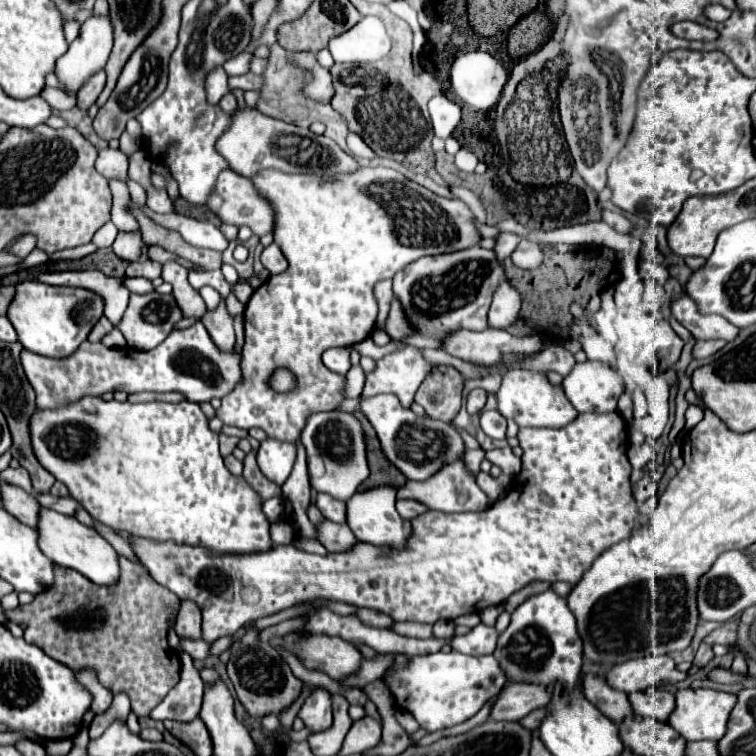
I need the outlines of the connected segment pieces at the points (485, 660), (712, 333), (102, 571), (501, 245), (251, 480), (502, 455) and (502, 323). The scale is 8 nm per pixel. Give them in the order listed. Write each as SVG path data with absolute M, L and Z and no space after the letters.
M456 650L410 656L408 666L390 668L384 682L402 710L408 710L426 732L452 728L472 718L506 684L506 676L492 656L466 656Z
M680 296L670 304L674 318L696 338L696 340L726 340L732 342L738 336L738 328L726 322L722 316L704 316L692 298Z
M40 508L42 514L38 516L38 546L42 552L56 564L64 568L74 568L86 578L90 578L94 584L116 584L120 576L118 568L118 554L116 550L94 530L84 524L80 524L74 516L62 516L60 512L54 512L50 508Z
M498 234L494 240L496 240L494 252L496 252L500 262L504 262L504 258L510 256L508 252L512 252L516 248L516 244L518 244L518 236L516 234Z
M250 450L250 452L246 454L246 458L244 458L244 474L242 474L242 476L244 476L246 482L262 496L262 500L268 500L268 498L272 498L272 496L280 496L280 494L282 494L280 486L274 484L274 482L270 482L270 480L260 472L260 468L258 468L258 464L256 464L256 450Z
M506 446L506 448L502 448L502 450L490 450L490 452L488 452L488 458L494 460L494 464L500 464L504 470L510 470L510 472L514 472L514 474L516 474L516 470L520 468L520 458L516 458L516 456L512 454L512 448L510 448L510 446Z
M504 278L498 284L498 290L494 292L488 322L492 328L506 328L518 320L518 312L520 312L520 294Z

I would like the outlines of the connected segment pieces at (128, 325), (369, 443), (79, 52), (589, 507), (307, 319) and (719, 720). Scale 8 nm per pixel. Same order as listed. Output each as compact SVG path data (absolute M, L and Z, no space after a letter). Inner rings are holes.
M150 292L150 294L132 294L130 296L130 304L122 316L122 320L116 324L116 328L122 332L122 336L126 338L126 344L134 350L152 350L156 348L160 342L164 342L164 338L172 332L172 326L182 318L180 308L176 306L174 298L170 294L158 294L158 292Z
M356 410L352 412L360 422L362 422L362 430L366 430L366 458L370 462L370 478L366 478L366 482L362 484L362 488L374 488L374 486L394 486L400 488L406 484L406 478L400 470L396 470L394 466L390 466L390 462L386 460L386 456L382 454L380 442L376 438L376 432L372 428L372 424L366 420L366 416Z
M108 16L88 18L80 28L78 38L70 44L66 54L62 54L62 58L58 58L58 62L54 66L54 74L60 80L60 84L64 86L64 90L76 94L78 86L82 86L82 82L86 82L86 78L90 78L90 74L96 74L96 70L104 70L110 50L112 50L112 24L110 24L110 18Z
M608 412L608 414L580 414L574 422L570 422L564 428L520 428L518 432L518 440L520 440L520 448L524 450L522 454L522 472L518 474L518 484L516 484L516 492L508 492L504 498L500 498L498 502L494 502L490 508L482 510L482 512L464 512L464 514L446 514L446 512L438 512L438 510L426 510L426 514L420 514L418 518L410 520L414 534L410 534L410 548L406 546L406 550L382 550L382 546L370 546L368 542L356 542L350 550L346 550L344 554L334 554L328 552L326 556L316 556L316 554L308 554L302 552L294 546L274 546L268 552L262 554L244 554L244 556L220 556L220 558L210 558L208 552L204 548L192 548L192 546L178 546L174 542L154 542L154 540L146 540L146 538L132 538L132 548L138 554L140 562L150 570L150 576L164 588L168 588L170 592L174 592L178 598L182 600L194 600L200 610L202 610L202 640L206 642L214 642L220 636L232 636L236 630L240 630L248 620L258 620L270 614L276 614L284 608L296 606L296 604L304 604L308 600L334 600L334 602L344 602L344 604L352 604L352 606L364 606L364 608L372 608L378 612L388 614L392 620L396 622L426 622L426 624L434 624L438 620L454 620L462 614L472 614L472 612L480 612L488 606L498 606L502 604L510 594L518 592L520 588L528 586L530 582L536 580L544 580L544 582L570 582L576 584L582 574L592 566L592 562L612 544L628 538L636 528L646 526L646 516L640 514L636 500L632 498L632 490L630 490L630 462L627 457L628 440L626 436L626 422L622 420L622 416L618 412Z
M358 168L354 174L342 174L342 178L330 178L330 180L318 180L314 178L314 174L286 174L282 170L262 170L262 174L254 174L254 178L250 178L254 188L262 194L262 198L266 198L270 202L270 206L274 206L274 242L280 246L282 254L286 256L286 260L290 262L290 272L282 272L278 276L270 276L250 298L250 302L246 304L244 310L244 330L246 330L246 344L242 348L242 362L240 362L240 370L242 370L242 382L238 386L234 386L234 390L222 398L220 408L216 410L216 416L228 424L228 426L236 426L236 428L262 428L266 432L268 438L280 440L280 442L294 442L300 438L300 432L306 424L306 418L314 412L326 412L326 410L334 410L342 400L342 388L344 388L344 376L330 372L320 356L326 348L332 346L352 346L356 342L362 342L364 338L368 338L368 334L372 332L372 328L376 326L376 316L378 316L378 304L376 298L372 294L372 288L378 280L384 278L392 278L398 270L402 270L406 264L422 258L422 256L434 256L434 254L446 254L446 252L456 252L456 250L464 250L470 246L476 246L480 240L480 234L476 232L474 224L472 224L472 212L470 208L460 202L460 200L448 200L442 196L432 194L430 190L422 188L420 184L408 180L404 174L400 174L398 170L390 170L390 168ZM278 368L288 368L294 378L296 378L296 386L290 392L276 392L270 386L270 378L274 374L274 370Z
M682 688L674 694L676 698L676 706L670 714L668 724L680 732L686 740L720 740L726 732L726 722L730 716L730 710L736 704L736 696L734 694L726 694L726 692L718 692L718 690L704 690L704 688Z

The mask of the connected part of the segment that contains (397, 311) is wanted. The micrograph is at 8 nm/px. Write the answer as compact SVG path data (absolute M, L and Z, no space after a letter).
M392 298L390 312L384 324L384 332L392 340L404 340L410 338L410 326L406 326L406 316L402 314L402 306L398 306L398 298Z

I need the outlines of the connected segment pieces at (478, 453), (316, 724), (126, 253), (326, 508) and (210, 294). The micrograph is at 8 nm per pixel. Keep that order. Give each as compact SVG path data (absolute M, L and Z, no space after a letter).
M482 448L468 450L466 452L466 466L468 466L468 470L472 470L474 474L478 474L480 472L480 462L484 460L484 456L486 456L486 452Z
M314 690L300 708L300 718L310 732L328 730L332 726L332 702L326 690Z
M140 230L136 232L118 232L114 244L112 244L112 250L124 258L124 260L130 260L130 262L144 262L148 260L148 246L142 242L142 234Z
M318 494L316 506L324 514L324 518L330 518L332 522L346 522L346 504L342 500L330 498L328 494Z
M210 286L200 288L200 296L202 296L202 300L206 302L208 310L216 310L216 308L218 308L218 304L222 302L222 296L220 296L214 288L210 288Z

